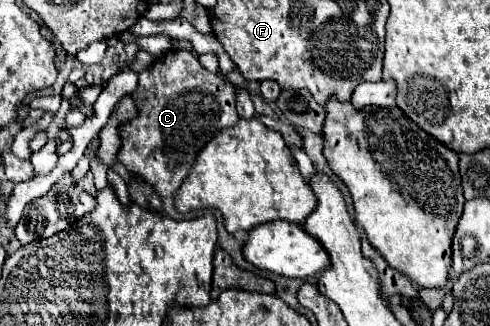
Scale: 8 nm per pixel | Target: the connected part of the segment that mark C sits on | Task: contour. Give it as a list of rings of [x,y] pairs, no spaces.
[[[178,49],[164,53],[160,59],[154,61],[150,69],[142,71],[138,77],[140,81],[136,99],[144,101],[144,107],[140,109],[140,115],[136,119],[122,125],[122,163],[128,173],[150,183],[160,197],[172,197],[178,191],[182,179],[188,175],[196,153],[214,137],[216,131],[238,123],[234,85],[218,73],[206,71],[192,51]]]

